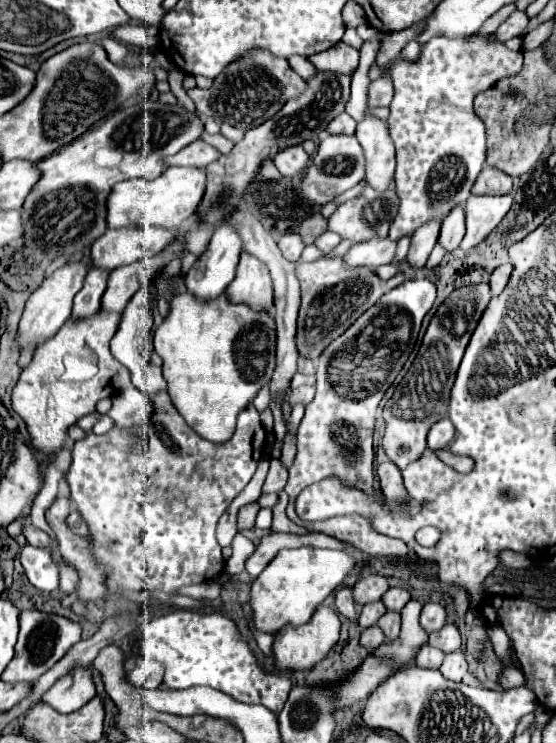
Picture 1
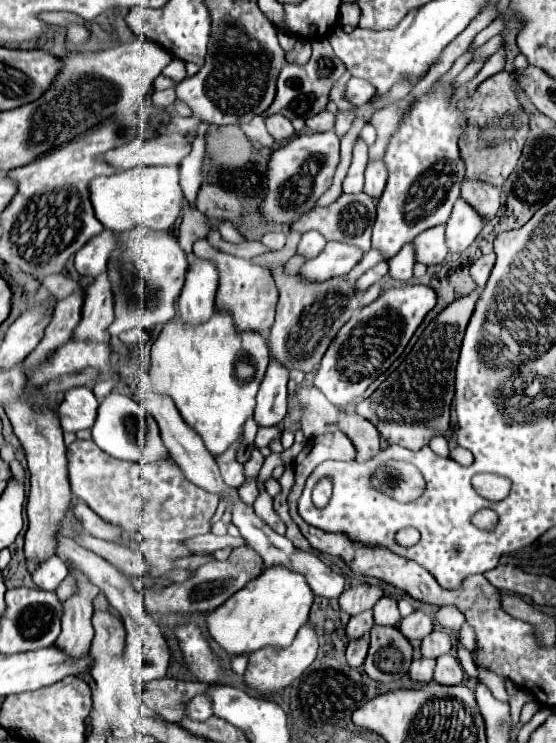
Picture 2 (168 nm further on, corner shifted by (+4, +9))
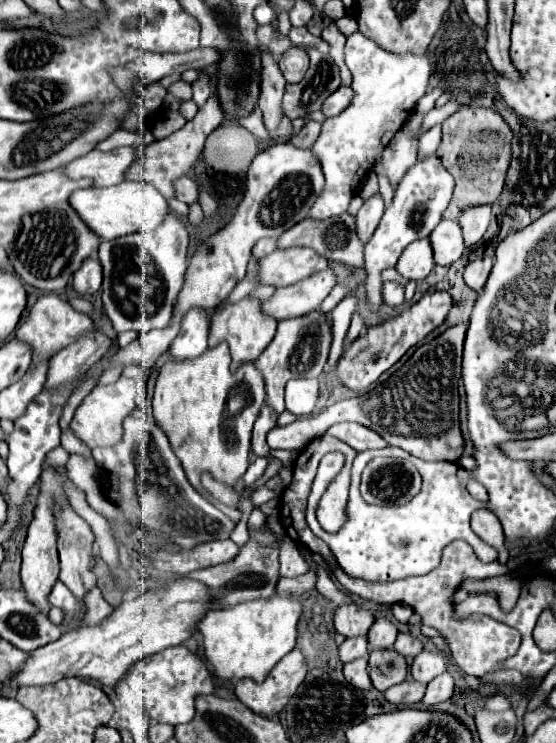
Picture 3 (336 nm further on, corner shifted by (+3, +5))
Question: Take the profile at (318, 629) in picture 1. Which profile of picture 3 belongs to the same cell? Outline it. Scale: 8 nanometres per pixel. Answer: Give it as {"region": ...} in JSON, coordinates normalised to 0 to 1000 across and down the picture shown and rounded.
{"region":[[[527,872],[473,918],[437,913],[423,923],[423,937],[455,958],[469,964],[502,961],[520,939],[534,931],[538,921],[549,915],[552,888],[538,872]]]}

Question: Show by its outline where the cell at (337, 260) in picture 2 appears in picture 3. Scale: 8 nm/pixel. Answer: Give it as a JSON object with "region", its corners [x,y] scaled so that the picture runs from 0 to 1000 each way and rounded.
{"region":[[[599,361],[559,369],[527,385],[498,388],[495,396],[473,406],[473,415],[495,431],[513,431],[527,425],[549,425],[577,412],[595,388],[603,385],[606,369]]]}

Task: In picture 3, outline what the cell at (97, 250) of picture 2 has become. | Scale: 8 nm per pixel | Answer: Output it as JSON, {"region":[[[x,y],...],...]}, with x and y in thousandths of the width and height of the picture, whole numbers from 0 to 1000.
{"region":[[[156,347],[146,355],[146,361],[131,369],[131,388],[146,398],[171,396],[182,388],[182,377],[185,377],[185,361],[182,361],[178,350]]]}

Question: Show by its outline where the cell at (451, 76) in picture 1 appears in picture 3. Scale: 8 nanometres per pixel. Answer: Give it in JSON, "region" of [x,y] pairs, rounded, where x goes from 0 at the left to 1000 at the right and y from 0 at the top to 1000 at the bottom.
{"region":[[[786,205],[750,215],[732,234],[721,240],[721,245],[710,250],[710,264],[703,277],[692,283],[678,310],[671,312],[667,323],[656,331],[656,355],[660,355],[660,396],[667,404],[667,417],[678,420],[685,406],[685,371],[682,366],[692,361],[703,361],[714,355],[721,339],[754,320],[772,318],[782,304],[793,299],[800,280],[808,277],[808,269],[815,264],[815,237],[800,229],[793,213]]]}

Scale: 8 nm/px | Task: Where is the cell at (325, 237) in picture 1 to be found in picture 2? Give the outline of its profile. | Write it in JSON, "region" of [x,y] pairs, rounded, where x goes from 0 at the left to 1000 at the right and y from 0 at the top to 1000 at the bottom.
{"region":[[[550,312],[550,315],[543,315],[543,320],[536,326],[532,342],[558,350],[558,347],[568,347],[583,336],[583,331],[586,331],[583,318],[576,318],[572,312]]]}

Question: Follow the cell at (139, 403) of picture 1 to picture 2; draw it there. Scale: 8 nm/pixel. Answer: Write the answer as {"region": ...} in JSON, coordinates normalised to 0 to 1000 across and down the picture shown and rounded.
{"region":[[[201,528],[183,538],[176,549],[176,563],[165,573],[165,592],[176,598],[180,606],[187,606],[191,611],[212,619],[230,619],[230,622],[248,622],[248,624],[306,619],[306,611],[295,603],[284,571],[273,563],[273,557],[266,557],[266,552],[255,549],[237,536],[212,528]]]}

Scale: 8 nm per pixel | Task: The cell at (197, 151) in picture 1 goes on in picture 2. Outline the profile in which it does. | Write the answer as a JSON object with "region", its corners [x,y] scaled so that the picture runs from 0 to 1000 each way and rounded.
{"region":[[[299,180],[281,183],[273,188],[237,188],[230,194],[219,194],[216,199],[201,199],[201,205],[187,205],[187,218],[201,221],[212,231],[252,226],[252,223],[317,223],[327,218],[327,213],[342,205],[342,186],[335,180]]]}

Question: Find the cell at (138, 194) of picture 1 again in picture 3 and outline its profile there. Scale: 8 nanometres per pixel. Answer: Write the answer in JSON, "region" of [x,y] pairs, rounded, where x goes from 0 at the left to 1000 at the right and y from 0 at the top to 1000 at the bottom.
{"region":[[[221,242],[218,248],[192,253],[167,253],[167,250],[149,253],[131,258],[124,269],[131,280],[138,280],[138,288],[153,293],[153,301],[160,301],[160,307],[167,307],[167,312],[182,318],[182,323],[207,323],[210,318],[282,307],[308,285],[300,269],[275,248],[243,245],[243,242]]]}

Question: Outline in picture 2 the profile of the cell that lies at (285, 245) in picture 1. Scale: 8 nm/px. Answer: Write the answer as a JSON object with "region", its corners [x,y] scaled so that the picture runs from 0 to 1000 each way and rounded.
{"region":[[[500,310],[500,312],[482,312],[482,315],[475,315],[475,318],[468,320],[468,326],[471,326],[478,334],[486,334],[486,336],[507,336],[511,328],[514,328],[514,315],[511,315],[507,310]]]}

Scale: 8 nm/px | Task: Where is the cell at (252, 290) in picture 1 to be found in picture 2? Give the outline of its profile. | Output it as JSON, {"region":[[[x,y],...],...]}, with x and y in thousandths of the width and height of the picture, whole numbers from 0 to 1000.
{"region":[[[356,320],[349,326],[349,342],[367,350],[381,350],[396,361],[396,382],[388,396],[388,417],[410,420],[424,436],[428,447],[468,447],[482,450],[482,444],[493,436],[493,417],[500,406],[500,388],[493,382],[493,374],[482,363],[453,355],[450,350],[424,347],[414,342],[403,342],[374,328],[371,320]]]}

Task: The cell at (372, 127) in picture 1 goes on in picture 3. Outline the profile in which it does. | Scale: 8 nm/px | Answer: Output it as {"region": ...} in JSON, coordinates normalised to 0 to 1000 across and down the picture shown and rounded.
{"region":[[[678,258],[674,264],[660,266],[656,275],[649,277],[649,283],[642,285],[642,312],[649,312],[656,326],[674,312],[685,291],[689,291],[689,283],[692,283],[692,272],[689,272],[685,261]]]}

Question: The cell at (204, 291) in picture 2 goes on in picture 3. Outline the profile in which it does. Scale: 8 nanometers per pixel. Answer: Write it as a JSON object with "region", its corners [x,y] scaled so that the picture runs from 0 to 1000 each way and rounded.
{"region":[[[340,415],[326,431],[326,444],[308,463],[311,482],[347,482],[372,471],[376,423],[369,415]]]}

